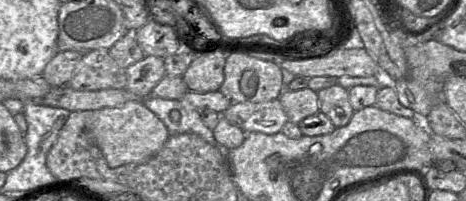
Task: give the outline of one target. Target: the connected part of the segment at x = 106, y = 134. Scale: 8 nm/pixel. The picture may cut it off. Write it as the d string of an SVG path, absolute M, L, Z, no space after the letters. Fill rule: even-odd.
M130 100L118 107L89 110L86 129L111 168L148 160L163 147L170 136L165 124L142 100Z

